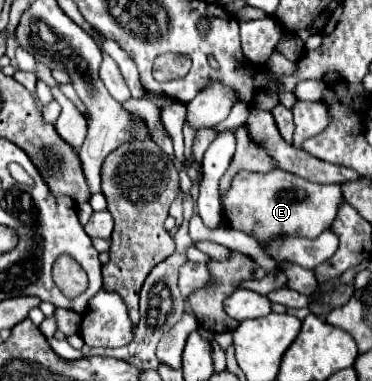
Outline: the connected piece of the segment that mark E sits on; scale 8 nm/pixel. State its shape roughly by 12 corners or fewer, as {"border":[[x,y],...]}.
{"border":[[281,169],[239,171],[223,199],[233,229],[315,239],[339,185]]}

